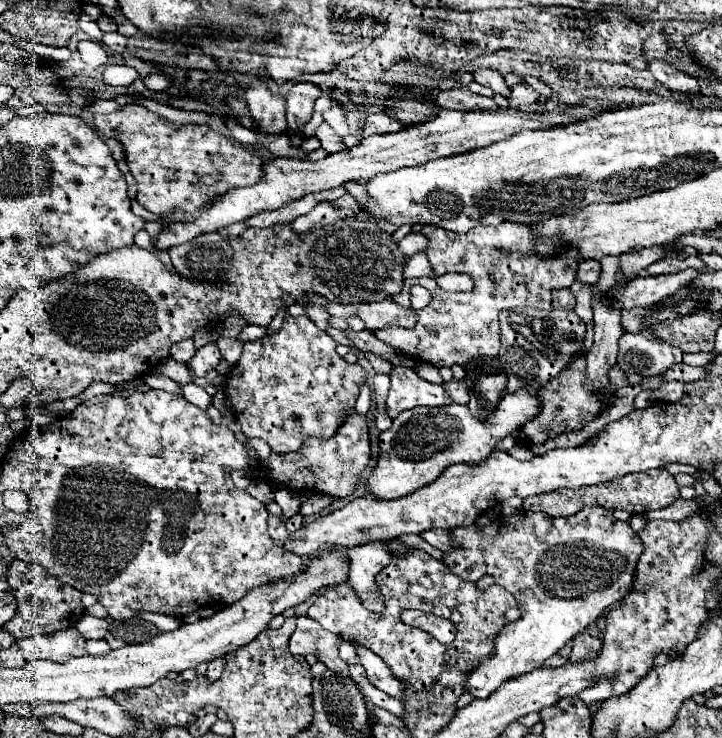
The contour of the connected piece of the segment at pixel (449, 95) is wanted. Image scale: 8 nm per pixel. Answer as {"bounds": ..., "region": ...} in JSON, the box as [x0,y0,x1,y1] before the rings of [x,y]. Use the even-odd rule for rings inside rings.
{"bounds":[438,87,500,111],"region":[[[468,87],[466,89],[450,89],[450,91],[440,91],[438,93],[438,105],[442,109],[456,109],[456,111],[496,111],[500,109],[494,99],[482,97],[472,93]]]}

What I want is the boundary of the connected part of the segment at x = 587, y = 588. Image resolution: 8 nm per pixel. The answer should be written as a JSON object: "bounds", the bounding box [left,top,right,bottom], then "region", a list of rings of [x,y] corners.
{"bounds":[444,507,644,699],"region":[[[598,507],[582,509],[572,517],[550,517],[546,513],[520,511],[508,517],[500,517],[482,529],[476,525],[470,525],[468,529],[458,527],[452,531],[452,543],[460,545],[454,547],[454,551],[444,553],[444,563],[452,569],[452,573],[458,573],[462,579],[470,581],[478,581],[482,575],[492,575],[498,585],[516,597],[518,609],[522,613],[518,621],[508,623],[498,633],[494,641],[496,655],[486,659],[470,673],[466,691],[478,699],[490,697],[502,685],[502,681],[542,667],[542,663],[558,653],[560,647],[588,629],[604,613],[604,609],[622,601],[634,587],[636,565],[644,551],[644,545],[638,533],[630,529],[630,523],[618,521],[612,511]]]}

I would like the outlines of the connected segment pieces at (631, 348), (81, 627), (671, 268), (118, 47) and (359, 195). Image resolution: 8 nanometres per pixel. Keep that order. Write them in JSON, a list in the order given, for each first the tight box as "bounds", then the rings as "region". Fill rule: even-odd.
[{"bounds":[618,331,682,375],"region":[[[652,331],[624,333],[620,339],[618,367],[626,373],[638,375],[660,375],[670,365],[682,361],[682,351],[660,341]]]},{"bounds":[76,615,108,639],"region":[[[82,615],[82,619],[76,623],[76,629],[86,639],[102,639],[106,635],[108,623],[104,619],[98,619],[98,617],[92,617],[92,615]]]},{"bounds":[648,251,706,275],"region":[[[676,251],[668,253],[664,259],[652,263],[648,267],[650,275],[666,275],[666,273],[678,273],[684,269],[696,269],[696,271],[704,271],[706,263],[698,257],[698,255],[690,255],[690,257],[680,257]]]},{"bounds":[102,33,126,53],"region":[[[104,33],[102,43],[106,47],[110,47],[112,51],[116,51],[116,53],[124,53],[126,51],[126,37],[120,35],[120,33]]]},{"bounds":[344,181,370,206],"region":[[[349,181],[348,183],[344,183],[344,187],[346,188],[347,192],[353,196],[357,201],[363,205],[368,206],[370,203],[370,198],[368,194],[365,191],[365,188],[363,185],[355,182],[355,181]]]}]

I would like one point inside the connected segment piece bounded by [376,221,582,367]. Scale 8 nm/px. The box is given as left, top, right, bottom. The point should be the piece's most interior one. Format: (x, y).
(453, 328)

